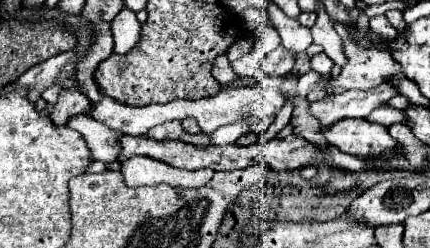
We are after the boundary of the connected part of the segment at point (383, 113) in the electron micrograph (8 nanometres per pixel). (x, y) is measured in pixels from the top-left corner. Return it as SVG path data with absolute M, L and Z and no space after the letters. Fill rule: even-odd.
M387 106L374 109L374 111L372 111L372 113L370 113L365 119L370 122L384 125L385 127L389 127L395 123L405 124L406 122L404 113L401 110Z

